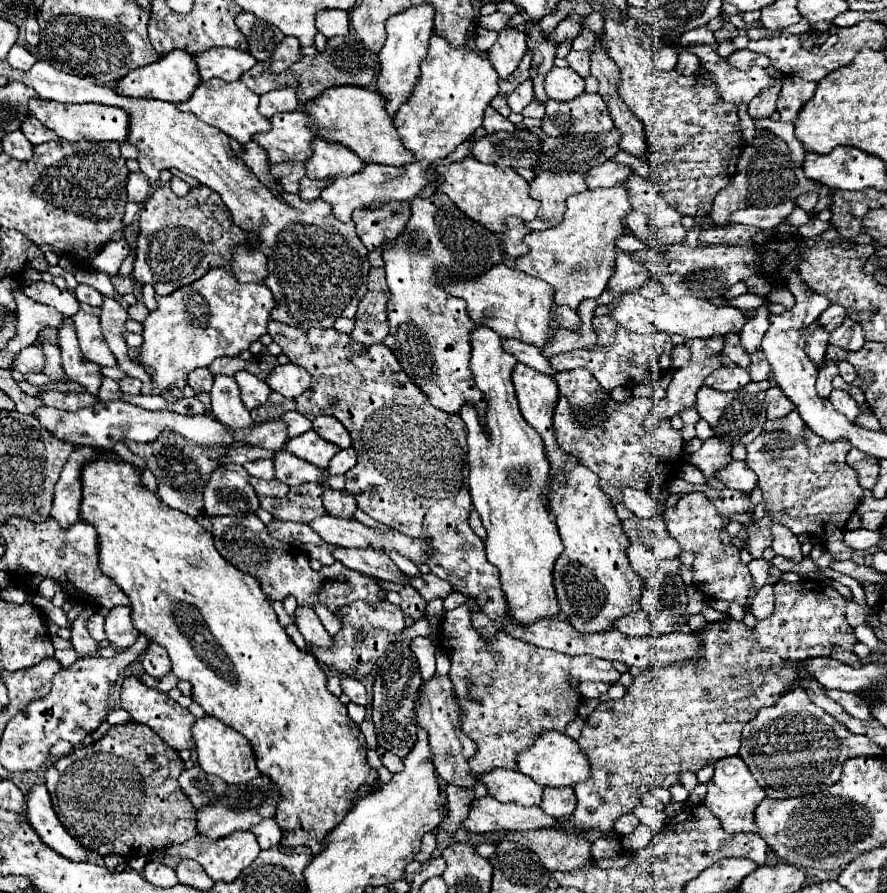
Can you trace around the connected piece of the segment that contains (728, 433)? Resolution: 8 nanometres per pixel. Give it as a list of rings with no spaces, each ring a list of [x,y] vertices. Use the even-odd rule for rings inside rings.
[[[760,381],[760,383],[748,383],[746,387],[742,387],[738,391],[722,393],[722,391],[716,391],[716,389],[710,389],[708,385],[704,385],[698,391],[696,409],[698,409],[700,417],[704,421],[708,421],[708,425],[714,429],[714,433],[720,441],[726,441],[728,445],[738,445],[738,443],[748,445],[750,441],[754,441],[754,437],[758,437],[758,433],[762,431],[762,425],[766,423],[764,395],[766,395],[768,387],[770,387],[770,381]]]

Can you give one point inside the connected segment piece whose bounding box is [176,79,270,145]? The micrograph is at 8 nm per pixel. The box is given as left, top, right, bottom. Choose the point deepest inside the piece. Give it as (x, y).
(232, 107)

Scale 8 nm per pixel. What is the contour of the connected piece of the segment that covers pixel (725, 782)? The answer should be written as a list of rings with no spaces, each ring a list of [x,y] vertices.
[[[734,755],[734,757],[726,757],[726,759],[720,759],[714,763],[714,777],[707,783],[707,794],[703,803],[720,819],[724,831],[728,831],[728,833],[740,833],[740,831],[756,833],[754,809],[758,807],[758,803],[764,797],[766,797],[766,793],[756,783],[756,779],[752,777],[746,763],[738,755]]]

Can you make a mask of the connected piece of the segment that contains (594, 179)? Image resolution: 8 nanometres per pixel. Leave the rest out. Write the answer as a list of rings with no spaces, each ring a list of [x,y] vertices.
[[[606,161],[598,167],[592,167],[588,173],[584,173],[584,181],[588,189],[604,189],[604,187],[614,187],[618,183],[624,183],[630,173],[632,173],[630,167],[620,165],[616,161]]]

